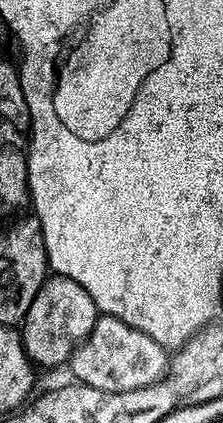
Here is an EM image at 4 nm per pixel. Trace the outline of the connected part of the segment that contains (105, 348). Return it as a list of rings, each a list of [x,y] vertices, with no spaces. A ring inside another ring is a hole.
[[[100,315],[87,339],[71,356],[69,369],[74,374],[72,377],[80,384],[109,390],[110,393],[121,393],[155,384],[165,377],[169,364],[168,351],[154,342],[153,338],[141,334],[135,327],[128,326],[120,319]]]

